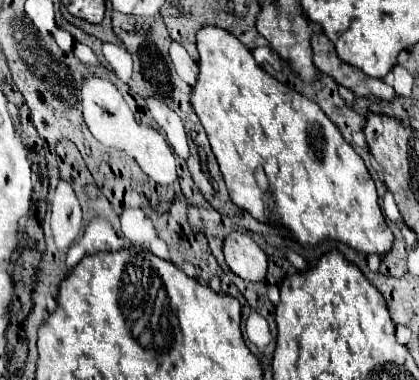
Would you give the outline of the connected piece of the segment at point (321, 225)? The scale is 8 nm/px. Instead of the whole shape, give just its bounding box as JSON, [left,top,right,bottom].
[191,25,393,255]

